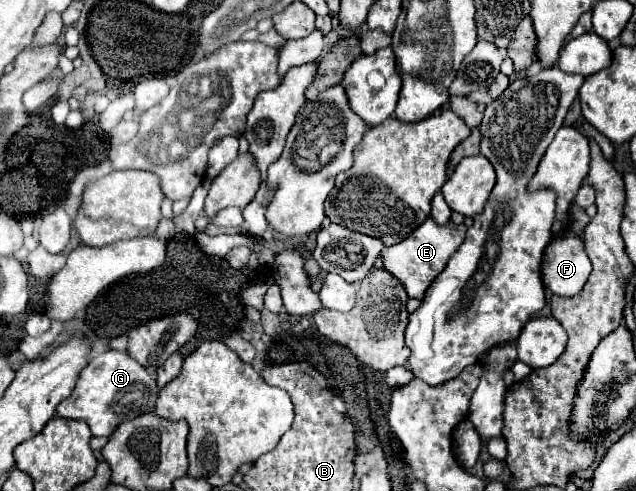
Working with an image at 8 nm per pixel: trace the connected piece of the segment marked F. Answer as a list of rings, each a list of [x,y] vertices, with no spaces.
[[[571,228],[557,234],[545,248],[541,278],[543,284],[559,296],[575,296],[591,274],[591,260],[585,254],[583,238]]]

